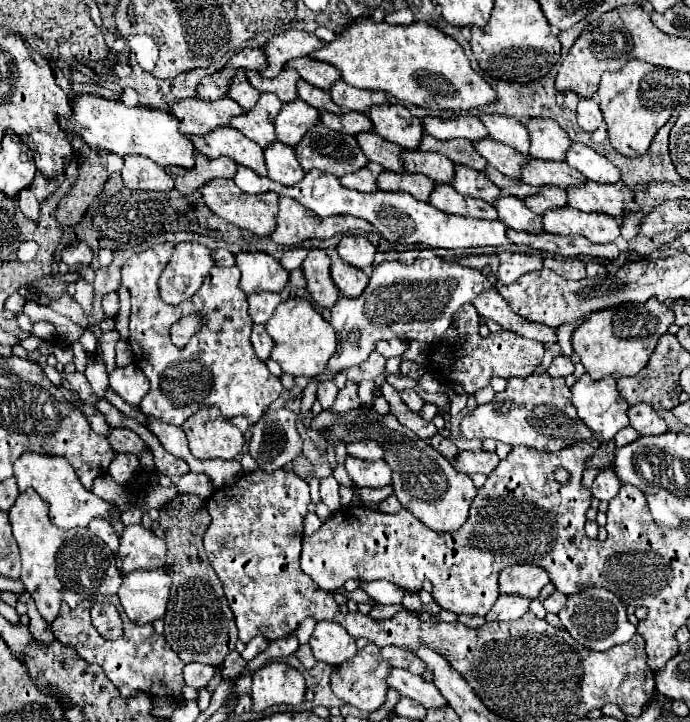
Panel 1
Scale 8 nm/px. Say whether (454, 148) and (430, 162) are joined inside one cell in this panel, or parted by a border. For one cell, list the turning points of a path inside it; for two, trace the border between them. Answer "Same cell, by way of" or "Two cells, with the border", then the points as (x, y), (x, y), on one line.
Two cells, with the border (419, 150), (444, 155), (445, 157), (451, 159), (453, 163), (456, 164)

